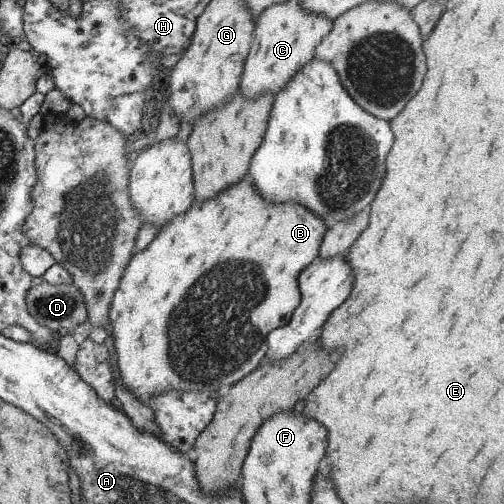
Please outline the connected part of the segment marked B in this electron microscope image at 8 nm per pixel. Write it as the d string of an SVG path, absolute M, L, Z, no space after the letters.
M248 177L241 178L233 186L221 190L217 196L203 200L202 203L193 200L189 210L185 210L179 216L173 216L165 226L161 226L143 250L132 253L121 274L117 290L114 290L110 300L108 318L111 324L111 338L109 340L113 342L113 363L119 370L123 388L131 392L137 400L147 404L148 399L157 396L161 390L175 388L181 392L193 392L193 390L218 389L220 386L231 386L250 373L267 354L268 348L265 342L267 334L281 326L297 306L299 302L297 277L301 270L319 256L319 245L325 231L325 224L313 212L305 210L297 202L283 202L277 205L265 202L255 192Z

